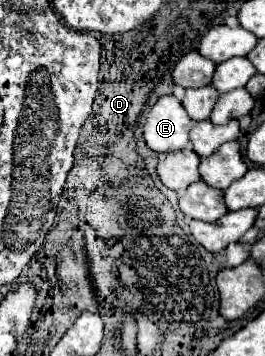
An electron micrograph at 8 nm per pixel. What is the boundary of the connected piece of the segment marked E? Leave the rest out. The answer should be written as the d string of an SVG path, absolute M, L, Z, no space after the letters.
M161 96L145 116L143 136L151 150L171 152L189 144L193 120L175 96Z

